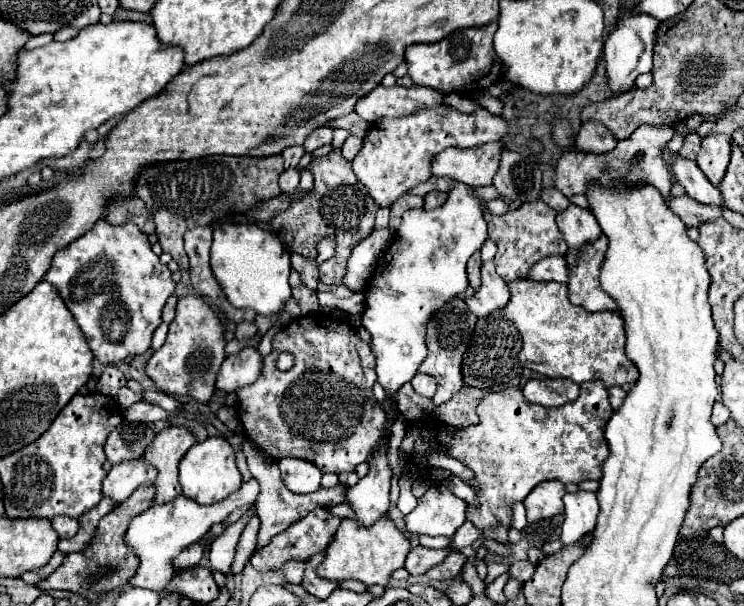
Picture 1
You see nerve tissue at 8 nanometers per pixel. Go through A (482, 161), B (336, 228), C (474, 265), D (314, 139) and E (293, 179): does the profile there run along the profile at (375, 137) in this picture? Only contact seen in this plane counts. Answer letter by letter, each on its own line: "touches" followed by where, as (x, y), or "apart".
A: touches (459, 147)
B: touches (364, 185)
C: apart
D: apart
E: apart

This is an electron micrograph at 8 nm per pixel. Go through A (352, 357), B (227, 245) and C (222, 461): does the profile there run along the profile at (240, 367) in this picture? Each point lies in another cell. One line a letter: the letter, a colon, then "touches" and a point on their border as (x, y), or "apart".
A: touches (256, 379)
B: touches (259, 350)
C: apart

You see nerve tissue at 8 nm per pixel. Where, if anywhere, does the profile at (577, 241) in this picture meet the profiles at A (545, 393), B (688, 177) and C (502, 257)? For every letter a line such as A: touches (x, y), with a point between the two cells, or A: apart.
A: apart
B: apart
C: touches (561, 234)

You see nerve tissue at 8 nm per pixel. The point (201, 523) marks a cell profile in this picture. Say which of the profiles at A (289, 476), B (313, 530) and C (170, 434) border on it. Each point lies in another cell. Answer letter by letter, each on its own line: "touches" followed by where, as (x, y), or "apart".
A: apart
B: apart
C: touches (167, 502)

